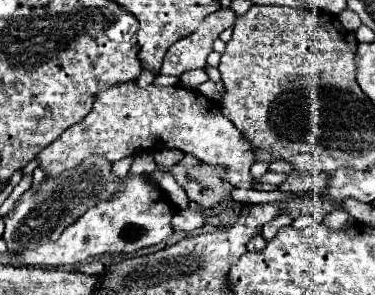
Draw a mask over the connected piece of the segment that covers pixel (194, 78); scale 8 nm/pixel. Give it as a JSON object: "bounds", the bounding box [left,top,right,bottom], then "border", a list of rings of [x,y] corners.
{"bounds":[180,68,209,91],"border":[[[204,68],[202,70],[189,70],[180,76],[181,86],[191,91],[197,91],[199,85],[207,80],[209,77]]]}

